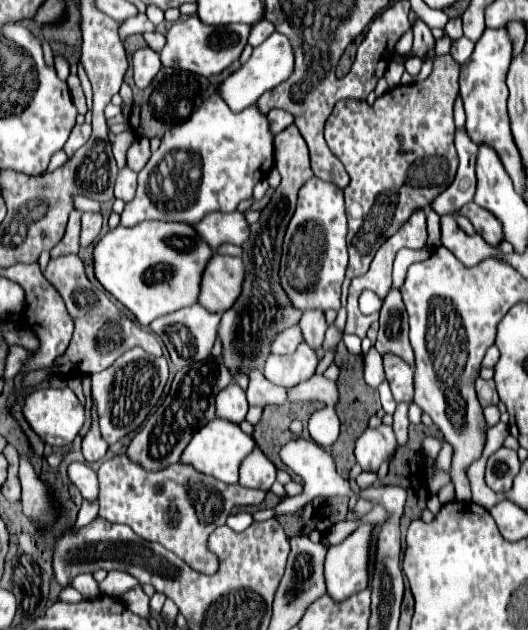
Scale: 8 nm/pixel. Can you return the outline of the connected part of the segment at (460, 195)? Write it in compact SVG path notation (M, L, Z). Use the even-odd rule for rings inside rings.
M464 130L456 132L456 150L460 156L460 168L450 184L448 190L444 190L434 202L432 208L438 214L454 214L464 204L474 200L476 192L476 150L478 144L474 144Z

